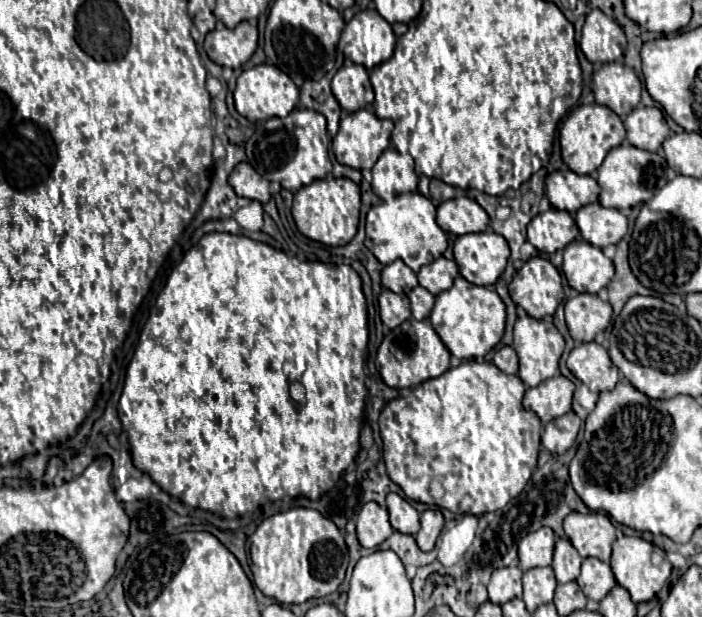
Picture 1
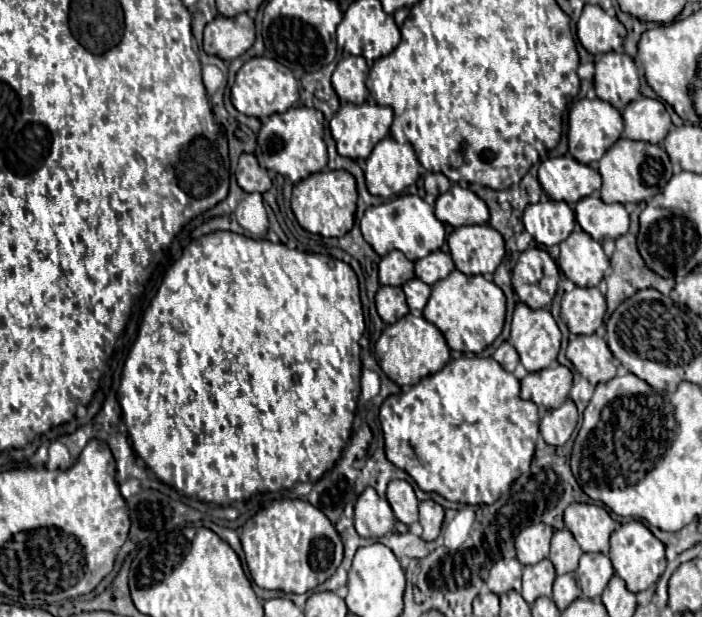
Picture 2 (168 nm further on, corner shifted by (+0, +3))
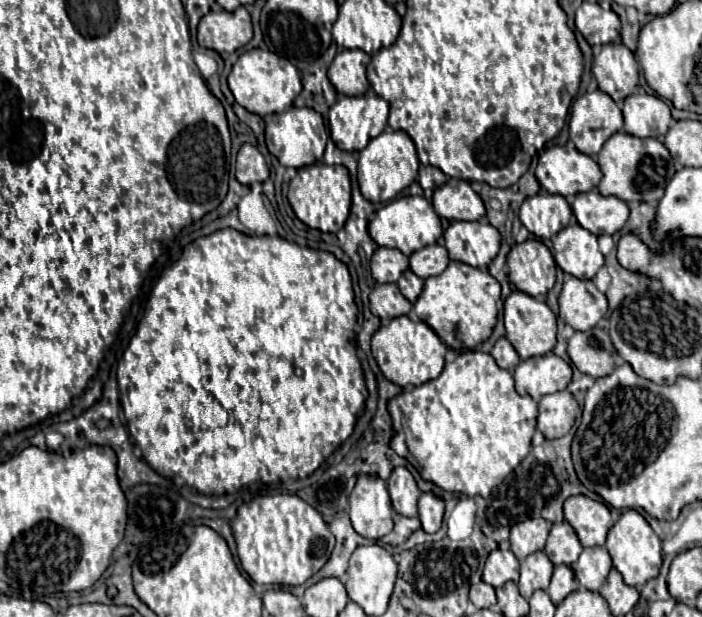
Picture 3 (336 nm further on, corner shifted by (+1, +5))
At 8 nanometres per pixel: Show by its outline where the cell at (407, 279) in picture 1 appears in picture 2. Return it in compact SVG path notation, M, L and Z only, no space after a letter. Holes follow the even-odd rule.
M398 250L390 252L380 262L380 284L404 286L414 278L414 264Z

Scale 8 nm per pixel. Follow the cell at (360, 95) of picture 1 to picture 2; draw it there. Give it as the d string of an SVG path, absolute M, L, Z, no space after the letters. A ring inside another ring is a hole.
M362 56L342 58L332 74L332 86L340 102L352 102L352 104L366 102L368 98L366 76L368 76L368 66Z

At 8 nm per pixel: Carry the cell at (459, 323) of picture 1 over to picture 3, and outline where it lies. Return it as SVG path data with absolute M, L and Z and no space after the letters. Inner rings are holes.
M449 262L443 274L425 280L421 296L415 300L415 314L425 322L449 348L471 350L485 342L497 322L497 302L501 296L499 282L469 264Z

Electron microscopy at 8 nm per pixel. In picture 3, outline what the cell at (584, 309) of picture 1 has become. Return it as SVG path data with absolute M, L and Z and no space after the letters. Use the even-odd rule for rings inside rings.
M567 278L559 294L559 318L575 330L593 328L607 314L607 298L591 280Z

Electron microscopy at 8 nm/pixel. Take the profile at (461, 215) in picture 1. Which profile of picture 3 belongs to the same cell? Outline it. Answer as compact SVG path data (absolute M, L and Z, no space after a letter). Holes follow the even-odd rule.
M465 180L449 182L435 188L431 202L437 216L447 220L479 220L485 216L483 200Z

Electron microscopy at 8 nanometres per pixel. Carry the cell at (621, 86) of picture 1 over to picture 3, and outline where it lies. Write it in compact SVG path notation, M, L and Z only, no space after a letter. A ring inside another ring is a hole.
M605 44L593 60L593 74L599 90L609 94L615 102L621 102L637 88L639 64L625 44Z

